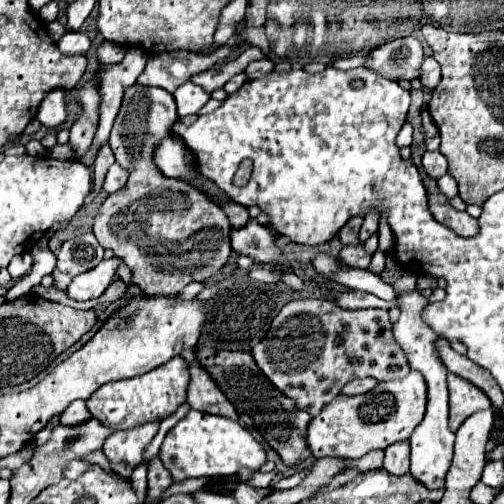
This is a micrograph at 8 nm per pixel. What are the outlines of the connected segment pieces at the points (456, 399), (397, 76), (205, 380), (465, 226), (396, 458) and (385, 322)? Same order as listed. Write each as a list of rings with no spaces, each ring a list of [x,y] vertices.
[[[448,374],[448,390],[450,390],[450,428],[452,430],[456,430],[470,414],[484,408],[492,408],[492,402],[478,386],[474,386],[472,382],[466,382],[456,374]]]
[[[406,36],[374,48],[366,66],[388,80],[412,80],[420,76],[422,60],[422,44],[416,38]]]
[[[196,360],[190,364],[190,384],[188,384],[188,404],[194,410],[226,416],[230,420],[238,420],[234,406],[228,398],[218,390],[218,386],[196,366]]]
[[[420,168],[420,174],[422,174],[422,180],[424,180],[424,186],[428,190],[428,202],[430,202],[430,210],[432,210],[432,216],[448,226],[452,232],[456,232],[458,236],[464,236],[464,238],[472,238],[480,228],[478,228],[478,220],[472,218],[468,212],[458,212],[454,208],[448,206],[446,202],[446,196],[440,194],[440,190],[436,188],[436,180],[432,180],[422,168]]]
[[[402,440],[396,442],[392,446],[388,446],[386,450],[386,458],[384,458],[384,468],[388,468],[390,474],[404,474],[410,468],[410,442]]]
[[[294,300],[294,302],[288,302],[288,304],[276,314],[276,318],[272,320],[268,334],[252,348],[252,356],[254,356],[254,360],[256,360],[256,364],[258,364],[258,368],[262,370],[262,374],[268,376],[268,380],[270,380],[282,394],[286,394],[288,398],[292,398],[294,404],[296,404],[300,410],[308,412],[310,416],[316,416],[316,414],[322,410],[322,406],[326,406],[336,394],[340,394],[340,390],[342,390],[350,380],[354,380],[354,378],[372,376],[372,378],[378,378],[378,380],[384,382],[384,380],[404,378],[404,376],[410,372],[410,366],[408,366],[408,360],[404,358],[404,352],[400,350],[400,346],[396,346],[396,342],[394,342],[394,338],[392,338],[392,322],[390,322],[390,318],[388,318],[388,310],[372,310],[372,308],[370,308],[370,310],[344,310],[344,308],[340,308],[340,306],[336,306],[334,302],[328,302],[328,300]]]

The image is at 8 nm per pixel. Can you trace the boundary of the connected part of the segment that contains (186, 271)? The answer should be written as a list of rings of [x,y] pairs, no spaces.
[[[134,84],[126,90],[122,108],[114,120],[114,128],[110,134],[110,148],[114,150],[116,162],[128,170],[128,182],[122,190],[110,194],[104,204],[100,206],[96,218],[94,218],[94,236],[98,238],[102,248],[114,250],[114,254],[126,262],[126,266],[132,272],[132,284],[136,284],[144,294],[176,294],[186,284],[198,280],[204,282],[216,272],[220,272],[228,256],[230,248],[230,220],[222,206],[208,200],[200,190],[196,190],[192,184],[184,184],[174,178],[166,178],[156,162],[154,162],[154,150],[156,146],[172,132],[172,126],[178,122],[174,96],[166,92],[164,88],[156,86],[140,86]]]

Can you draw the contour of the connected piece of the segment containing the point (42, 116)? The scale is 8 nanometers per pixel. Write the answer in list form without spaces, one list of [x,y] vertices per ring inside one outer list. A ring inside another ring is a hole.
[[[62,88],[50,90],[38,108],[36,120],[40,120],[46,128],[54,128],[66,122],[66,104],[64,100],[58,100],[58,98],[64,98]]]

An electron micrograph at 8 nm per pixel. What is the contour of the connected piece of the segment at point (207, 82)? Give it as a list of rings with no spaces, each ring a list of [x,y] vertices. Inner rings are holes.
[[[248,46],[238,58],[234,58],[234,60],[230,60],[230,62],[226,62],[226,64],[222,62],[222,64],[218,64],[216,68],[198,72],[198,74],[194,74],[194,76],[190,78],[190,82],[202,86],[202,88],[208,90],[208,92],[214,92],[216,88],[222,88],[232,76],[244,72],[244,68],[246,68],[250,62],[262,60],[262,58],[264,58],[264,52],[262,52],[260,48]]]

